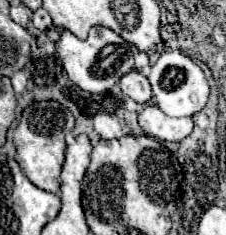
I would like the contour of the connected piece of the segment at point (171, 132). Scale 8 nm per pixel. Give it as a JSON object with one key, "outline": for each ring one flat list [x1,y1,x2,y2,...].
{"outline":[[147,104,139,114,139,126,143,132,155,140,181,142,193,130,191,118,171,118,163,114,155,104]]}

